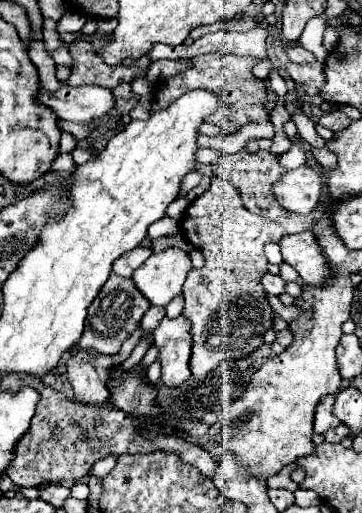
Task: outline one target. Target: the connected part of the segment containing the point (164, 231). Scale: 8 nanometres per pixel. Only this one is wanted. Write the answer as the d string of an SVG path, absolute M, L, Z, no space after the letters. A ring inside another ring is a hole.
M165 216L163 219L157 221L155 225L149 227L147 237L149 237L149 239L159 239L159 237L165 237L165 235L175 235L175 233L179 233L180 230L181 226L179 220Z

